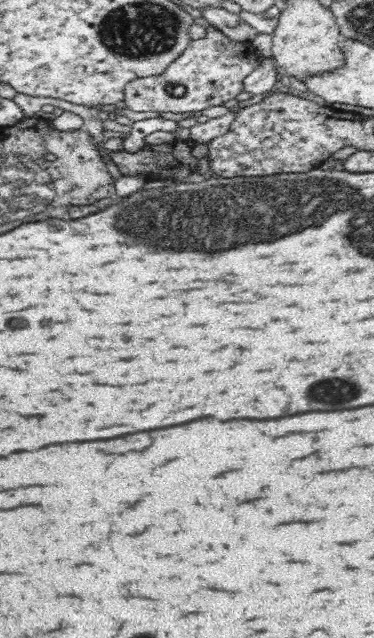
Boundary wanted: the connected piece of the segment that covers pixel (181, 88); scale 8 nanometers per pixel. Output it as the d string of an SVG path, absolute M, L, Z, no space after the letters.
M205 26L205 35L196 40L190 40L185 50L165 67L161 74L142 76L130 80L123 89L125 106L133 112L197 112L209 106L222 105L227 100L235 98L242 92L242 80L257 70L262 64L262 58L257 56L250 41L238 41L227 35L218 27Z

